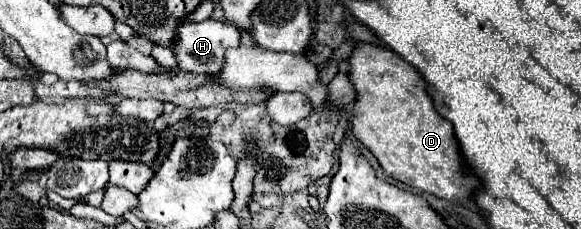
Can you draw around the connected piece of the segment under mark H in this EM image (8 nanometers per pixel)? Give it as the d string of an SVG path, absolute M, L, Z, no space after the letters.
M203 20L203 22L185 22L179 26L177 32L177 42L173 46L173 52L177 56L179 68L181 70L191 70L197 74L205 72L217 72L221 68L221 60L225 60L225 50L227 48L237 48L239 46L241 32L233 24L221 22L221 20Z

